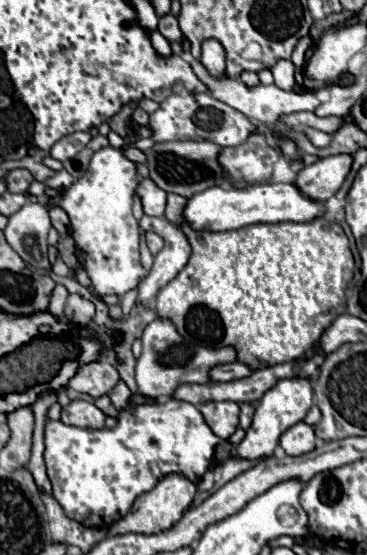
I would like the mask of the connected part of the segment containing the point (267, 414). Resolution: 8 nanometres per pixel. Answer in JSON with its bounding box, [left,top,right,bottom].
[234,377,312,461]

